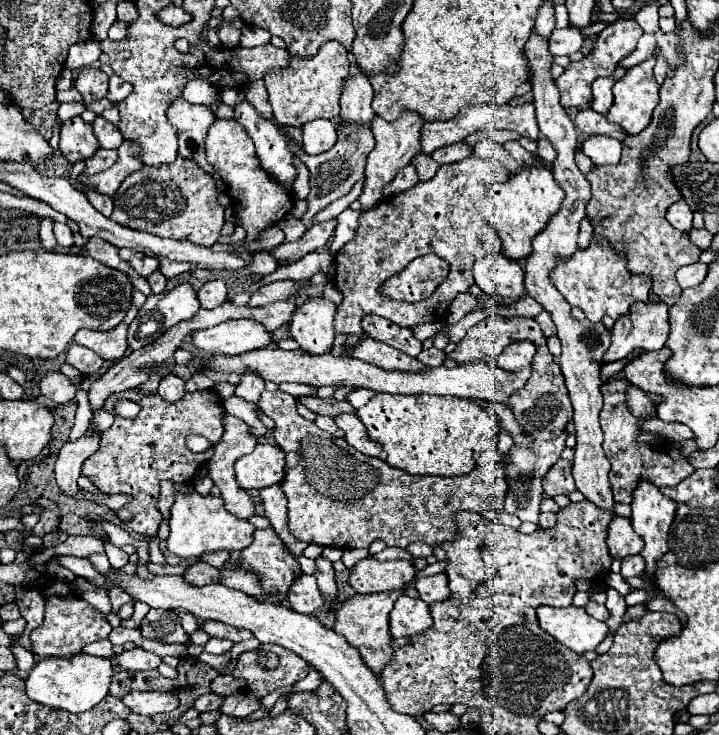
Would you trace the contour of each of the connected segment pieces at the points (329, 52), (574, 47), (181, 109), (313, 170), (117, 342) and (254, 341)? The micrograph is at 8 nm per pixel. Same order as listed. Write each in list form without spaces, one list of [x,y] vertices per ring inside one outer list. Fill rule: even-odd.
[[[330,41],[322,45],[316,57],[298,61],[290,57],[290,69],[272,69],[264,81],[268,89],[268,101],[274,109],[274,123],[282,127],[302,127],[314,119],[334,119],[340,113],[340,91],[342,81],[350,73],[348,51]]]
[[[566,27],[566,29],[554,29],[548,41],[550,41],[552,55],[572,55],[572,53],[580,51],[584,37],[582,37],[580,29]]]
[[[180,97],[170,107],[168,117],[170,117],[170,123],[178,129],[180,157],[192,159],[194,163],[198,163],[198,167],[216,181],[216,187],[224,191],[226,185],[222,183],[222,177],[218,175],[218,171],[212,169],[210,163],[206,161],[206,149],[204,149],[208,129],[216,121],[214,113],[210,113],[210,109],[206,109],[204,105],[192,105],[184,97]]]
[[[338,125],[336,145],[318,157],[308,157],[306,161],[302,161],[310,169],[310,187],[312,187],[308,195],[308,211],[302,217],[302,221],[308,227],[312,225],[312,219],[318,211],[322,211],[332,201],[344,197],[354,187],[354,183],[364,179],[366,157],[372,149],[374,149],[374,135],[368,125],[346,125],[346,127]]]
[[[120,323],[118,327],[110,331],[90,331],[90,329],[80,329],[74,337],[78,345],[84,345],[98,353],[106,361],[120,361],[126,355],[128,343],[126,343],[126,323]]]
[[[252,319],[224,321],[204,331],[194,331],[192,341],[206,353],[242,355],[246,351],[262,349],[272,343],[272,333]]]

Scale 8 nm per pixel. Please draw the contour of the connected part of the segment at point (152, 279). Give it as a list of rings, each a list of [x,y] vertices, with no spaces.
[[[158,271],[158,273],[152,273],[150,277],[148,277],[148,283],[150,283],[150,289],[152,289],[152,293],[162,293],[164,289],[166,289],[166,277]]]

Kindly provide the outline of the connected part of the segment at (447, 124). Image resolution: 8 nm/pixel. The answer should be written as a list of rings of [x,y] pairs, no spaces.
[[[526,103],[526,105],[520,105],[520,107],[512,107],[512,105],[472,105],[472,107],[460,109],[460,113],[454,119],[424,123],[422,129],[420,129],[422,153],[430,155],[432,151],[436,151],[444,145],[464,141],[472,133],[478,133],[478,131],[486,133],[486,131],[496,131],[496,129],[512,129],[512,131],[518,131],[522,137],[538,141],[540,131],[538,131],[536,115],[534,115],[534,105],[532,103]]]

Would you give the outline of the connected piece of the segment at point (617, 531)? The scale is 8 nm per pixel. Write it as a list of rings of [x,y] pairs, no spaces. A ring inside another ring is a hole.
[[[618,515],[610,523],[606,543],[608,543],[610,557],[620,559],[620,561],[628,555],[638,555],[644,547],[642,537],[638,537],[638,533],[632,529],[630,521],[624,517],[618,517]]]

